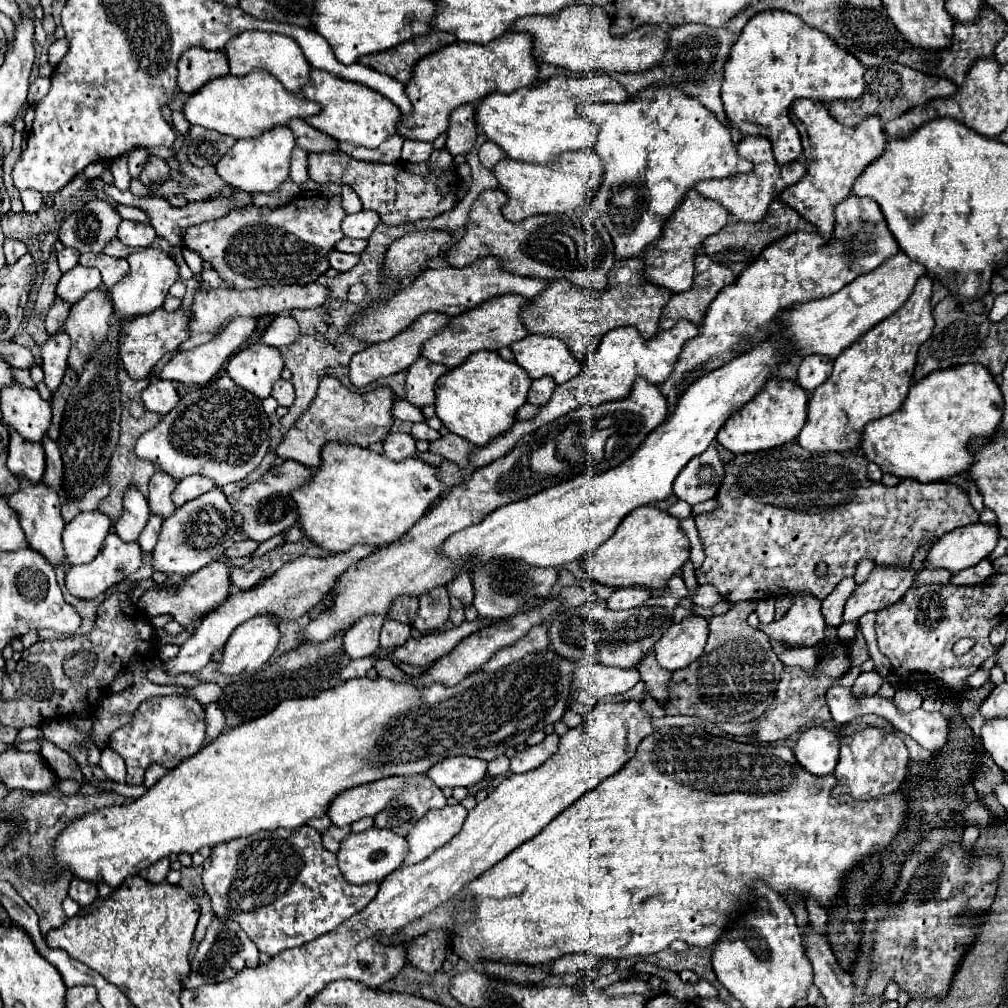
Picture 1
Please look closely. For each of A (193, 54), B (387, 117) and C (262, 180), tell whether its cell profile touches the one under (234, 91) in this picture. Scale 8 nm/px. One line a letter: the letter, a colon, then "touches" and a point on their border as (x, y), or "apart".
A: touches (208, 81)
B: touches (313, 101)
C: touches (261, 132)

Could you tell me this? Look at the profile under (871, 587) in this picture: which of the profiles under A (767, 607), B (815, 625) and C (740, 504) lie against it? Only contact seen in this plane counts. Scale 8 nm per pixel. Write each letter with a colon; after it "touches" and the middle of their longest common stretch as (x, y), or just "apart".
A: apart
B: apart
C: touches (892, 566)

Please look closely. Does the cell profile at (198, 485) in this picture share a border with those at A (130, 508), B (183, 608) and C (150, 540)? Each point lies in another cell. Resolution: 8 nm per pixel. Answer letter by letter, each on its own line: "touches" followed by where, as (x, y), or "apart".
A: apart
B: apart
C: apart

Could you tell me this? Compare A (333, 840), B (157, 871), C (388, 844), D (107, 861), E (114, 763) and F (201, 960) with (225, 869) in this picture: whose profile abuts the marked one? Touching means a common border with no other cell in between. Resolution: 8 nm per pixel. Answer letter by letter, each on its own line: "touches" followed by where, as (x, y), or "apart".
A: touches (325, 846)
B: apart
C: touches (350, 881)
D: touches (258, 831)
E: apart
F: touches (241, 929)

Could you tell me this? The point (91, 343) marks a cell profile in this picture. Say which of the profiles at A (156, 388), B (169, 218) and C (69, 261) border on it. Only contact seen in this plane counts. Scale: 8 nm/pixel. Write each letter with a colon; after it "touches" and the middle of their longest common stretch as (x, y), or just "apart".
A: apart
B: apart
C: apart

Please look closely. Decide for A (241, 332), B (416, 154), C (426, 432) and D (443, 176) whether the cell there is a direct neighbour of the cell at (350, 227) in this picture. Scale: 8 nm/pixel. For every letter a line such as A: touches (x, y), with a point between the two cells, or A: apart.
A: apart
B: apart
C: apart
D: touches (373, 211)

